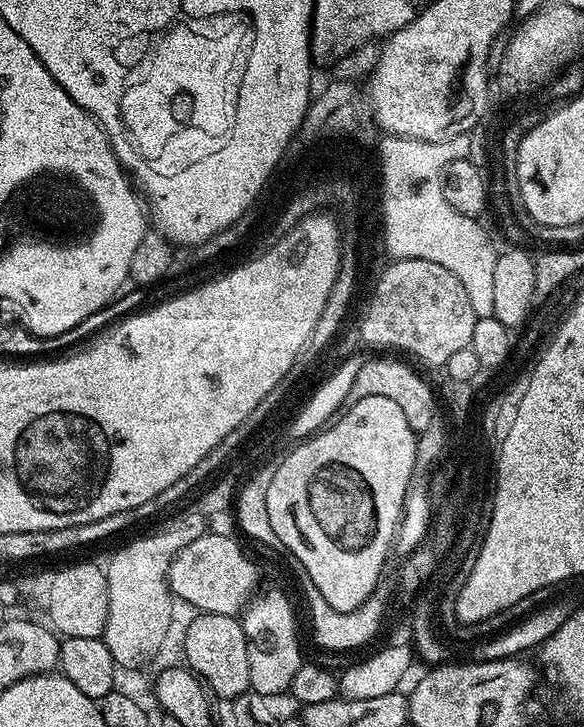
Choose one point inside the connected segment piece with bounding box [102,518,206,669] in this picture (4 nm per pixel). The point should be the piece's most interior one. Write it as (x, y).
(140, 614)

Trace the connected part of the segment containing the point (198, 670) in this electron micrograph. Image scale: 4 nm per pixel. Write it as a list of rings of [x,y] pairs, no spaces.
[[[200,612],[186,631],[185,658],[187,667],[200,677],[213,697],[231,702],[249,691],[250,658],[246,654],[244,626],[237,617]]]

